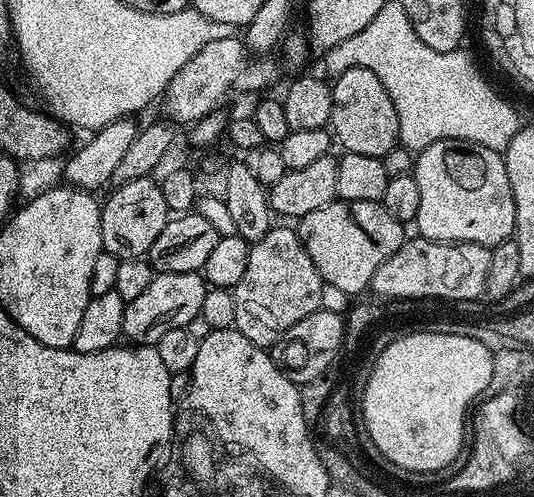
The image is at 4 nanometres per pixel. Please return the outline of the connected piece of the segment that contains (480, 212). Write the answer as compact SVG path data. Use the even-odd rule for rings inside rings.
M439 139L434 145L424 148L414 159L414 174L418 181L418 217L414 220L414 227L417 227L419 238L433 239L436 243L477 243L489 249L499 247L502 241L513 238L516 230L516 206L514 205L514 193L510 189L510 177L504 164L504 157L501 152L494 149L486 149L477 143L471 143L465 139Z

